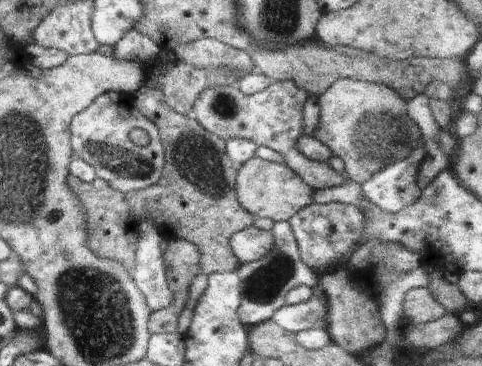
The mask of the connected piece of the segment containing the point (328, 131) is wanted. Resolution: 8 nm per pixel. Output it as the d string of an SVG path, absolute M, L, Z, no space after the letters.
M346 81L346 93L324 92L318 97L319 124L314 138L342 159L346 175L356 184L368 181L380 169L402 161L420 143L418 125L406 113L406 99L382 85Z

